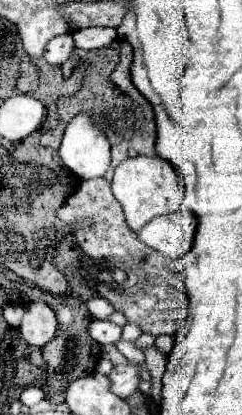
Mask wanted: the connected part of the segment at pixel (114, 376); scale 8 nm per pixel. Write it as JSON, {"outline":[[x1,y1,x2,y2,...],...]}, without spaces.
{"outline":[[113,345,103,347,103,357,113,361,113,371,109,373,109,379,111,379,111,389,115,395,125,399,131,393,139,391,139,385,143,381,141,375,143,375,145,367,133,365,131,361,127,361]]}

